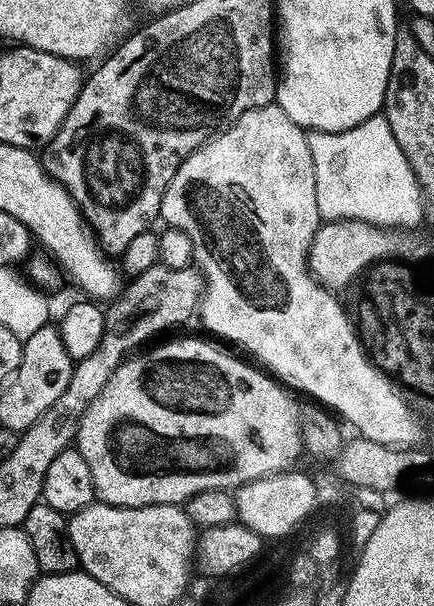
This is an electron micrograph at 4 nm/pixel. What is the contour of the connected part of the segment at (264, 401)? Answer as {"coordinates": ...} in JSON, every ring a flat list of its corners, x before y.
{"coordinates":[[170,340,167,344,144,353,143,356,131,355,123,360,121,366,112,374,112,378,108,378,108,386,104,386,104,390,100,390,100,394,84,410,84,414,78,420,76,447,84,462,88,462,94,495,101,503,111,504,117,508,147,508,153,504,177,506,201,490,202,479,209,472,218,472,221,468,234,468,235,481,245,482,266,478,269,477,269,472,278,472,281,468,291,467,289,464,297,458,302,444,304,448,304,436,302,440,301,434,298,433,298,408,294,405,293,398,289,396,291,393,261,367,253,363,245,364,234,356,228,356,224,349,217,348,222,346,214,344,202,345,194,340]]}

